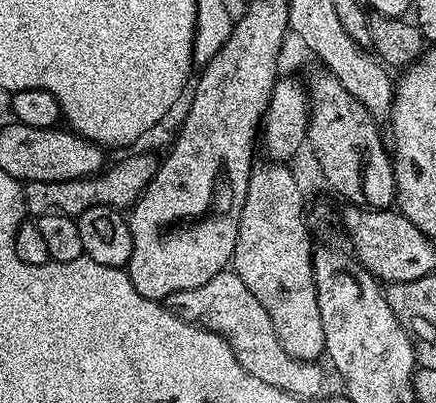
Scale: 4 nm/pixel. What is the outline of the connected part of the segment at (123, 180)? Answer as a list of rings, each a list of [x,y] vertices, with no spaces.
[[[126,156],[123,160],[118,160],[114,168],[107,167],[96,176],[85,176],[75,180],[65,180],[64,182],[32,182],[25,181],[22,190],[22,202],[25,211],[31,212],[34,218],[55,212],[65,216],[77,217],[84,214],[92,206],[108,206],[119,210],[133,209],[134,203],[138,201],[143,190],[152,182],[156,174],[159,157],[154,156]]]

